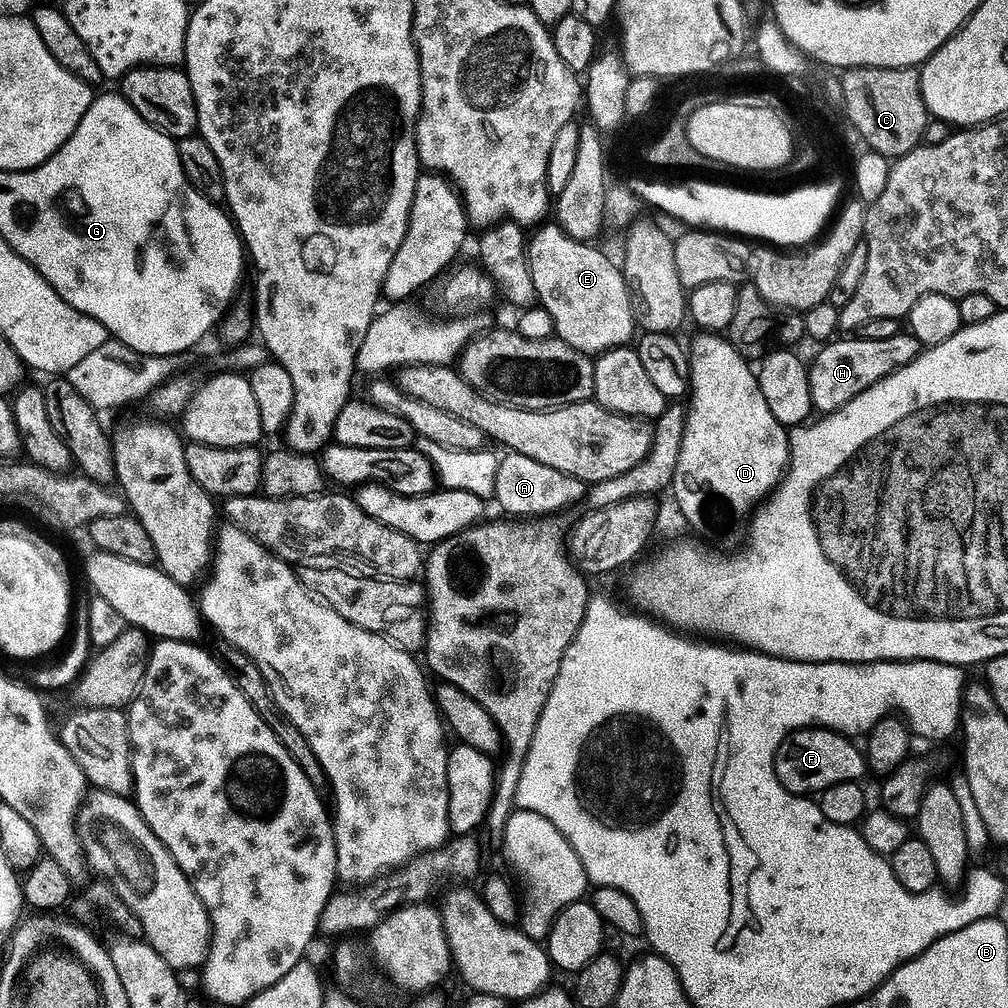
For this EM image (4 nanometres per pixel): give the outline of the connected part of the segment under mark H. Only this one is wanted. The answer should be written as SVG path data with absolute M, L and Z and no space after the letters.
M901 334L894 338L865 340L863 338L837 338L821 347L816 361L811 361L808 377L812 407L817 413L827 414L844 408L854 398L870 390L900 368L914 363L920 356L922 345L913 334Z

